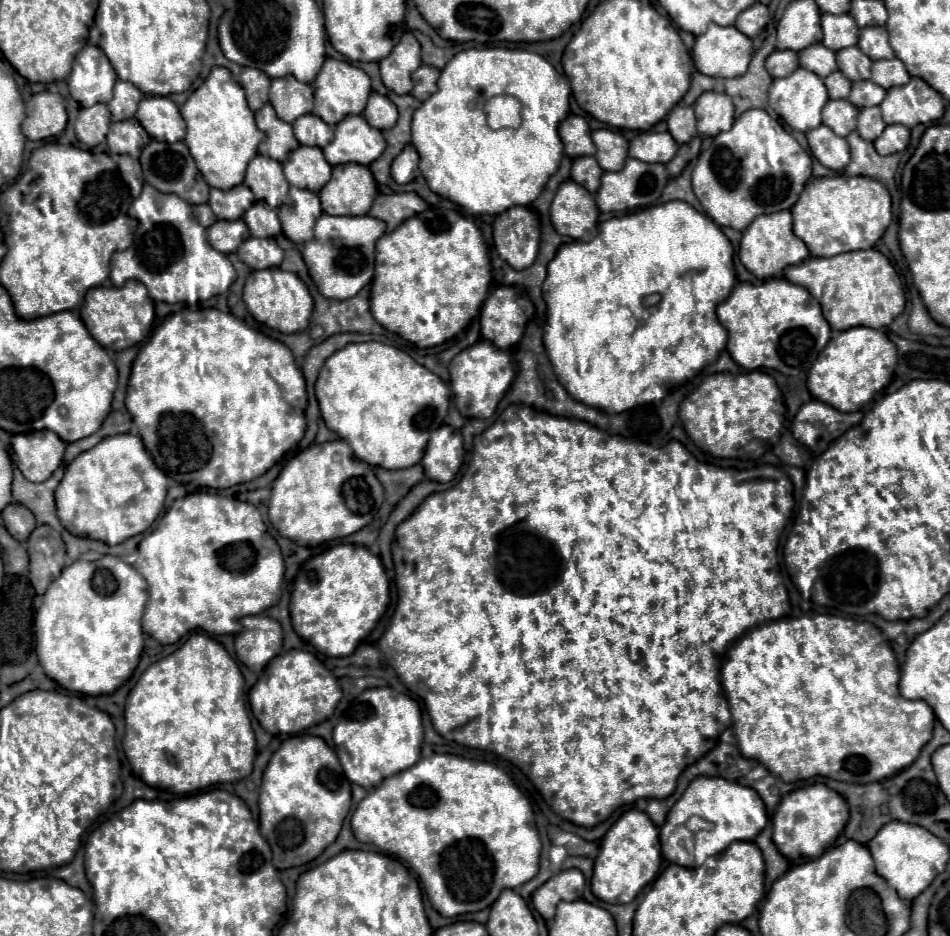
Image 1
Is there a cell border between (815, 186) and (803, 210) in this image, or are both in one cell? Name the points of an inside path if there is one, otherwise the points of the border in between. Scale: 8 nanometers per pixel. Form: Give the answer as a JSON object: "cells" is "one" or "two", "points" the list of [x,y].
{"cells":"one","points":[[812,200]]}

